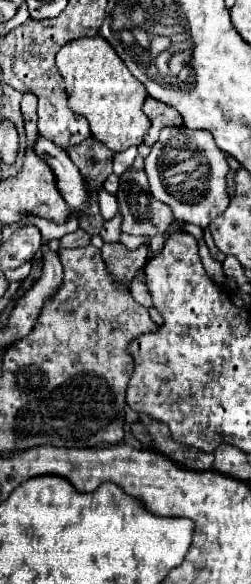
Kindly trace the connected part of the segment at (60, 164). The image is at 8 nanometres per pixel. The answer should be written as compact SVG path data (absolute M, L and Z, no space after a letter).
M37 137L37 143L33 145L33 149L37 151L37 155L41 155L41 159L49 163L49 167L53 167L57 189L61 191L61 197L65 199L65 203L71 209L79 209L81 205L85 205L89 201L89 193L85 189L81 173L77 171L69 155L63 149L59 149L55 143L43 137Z

